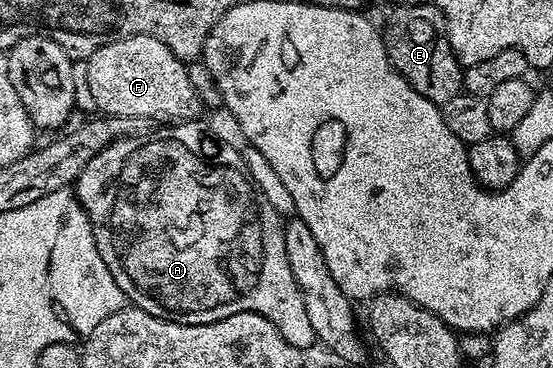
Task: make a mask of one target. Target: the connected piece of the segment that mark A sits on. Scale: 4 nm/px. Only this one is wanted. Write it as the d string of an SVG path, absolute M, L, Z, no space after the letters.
M184 120L179 124L161 125L164 126L161 130L152 128L144 134L119 138L106 148L102 148L102 152L98 152L98 156L94 156L94 160L90 160L86 168L82 168L74 183L74 193L88 214L94 240L98 244L98 252L102 260L106 260L106 268L110 268L110 276L114 276L118 288L122 288L125 299L139 310L146 311L150 316L187 326L205 326L214 324L218 320L226 320L226 316L234 316L238 312L254 312L270 320L270 324L274 324L274 328L282 332L282 336L291 346L296 346L301 352L307 351L307 346L315 343L317 339L314 330L310 328L309 317L306 316L302 292L295 283L290 263L287 260L286 240L284 239L285 223L282 221L282 216L252 182L240 150L219 142L210 131L203 130L198 123L199 121L196 120Z

